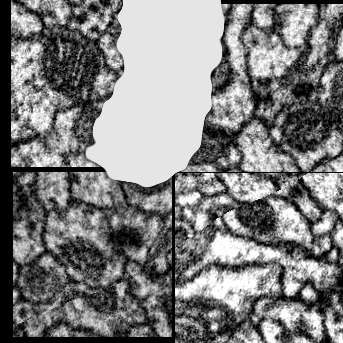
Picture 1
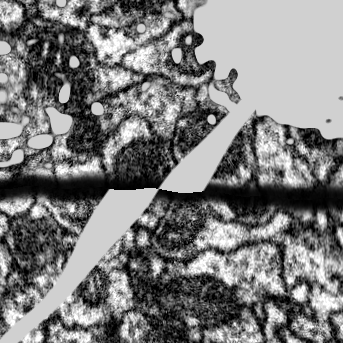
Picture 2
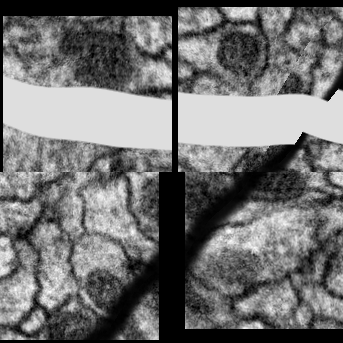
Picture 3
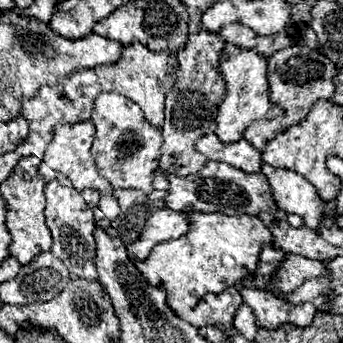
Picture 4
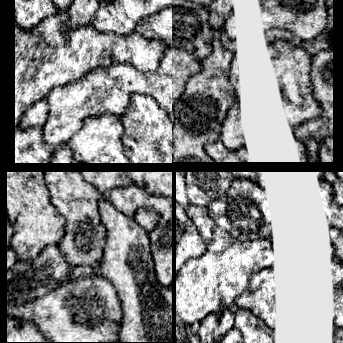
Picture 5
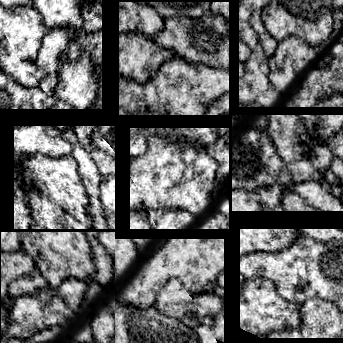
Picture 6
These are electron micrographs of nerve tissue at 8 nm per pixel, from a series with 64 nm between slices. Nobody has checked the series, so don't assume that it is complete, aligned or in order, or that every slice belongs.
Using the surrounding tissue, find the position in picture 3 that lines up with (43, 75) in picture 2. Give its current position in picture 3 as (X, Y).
(83, 71)

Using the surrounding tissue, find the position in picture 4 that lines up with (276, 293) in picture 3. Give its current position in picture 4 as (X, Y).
(223, 299)

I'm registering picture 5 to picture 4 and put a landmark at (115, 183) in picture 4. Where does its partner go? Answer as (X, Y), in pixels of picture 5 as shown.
(150, 188)

